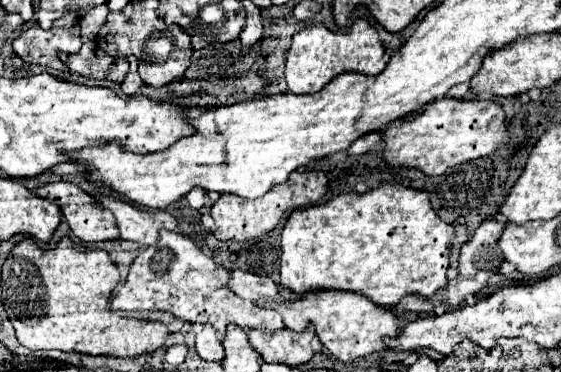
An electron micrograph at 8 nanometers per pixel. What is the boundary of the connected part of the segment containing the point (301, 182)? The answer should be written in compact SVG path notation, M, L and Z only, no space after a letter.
M304 171L304 173L290 173L288 181L282 185L274 185L266 195L258 197L258 199L244 199L238 195L220 195L220 199L212 205L210 215L214 219L214 227L210 229L210 233L220 239L220 241L246 241L246 239L256 239L262 237L264 233L272 231L282 215L286 211L294 211L300 207L308 207L320 201L320 197L326 193L328 189L328 179L322 171Z

